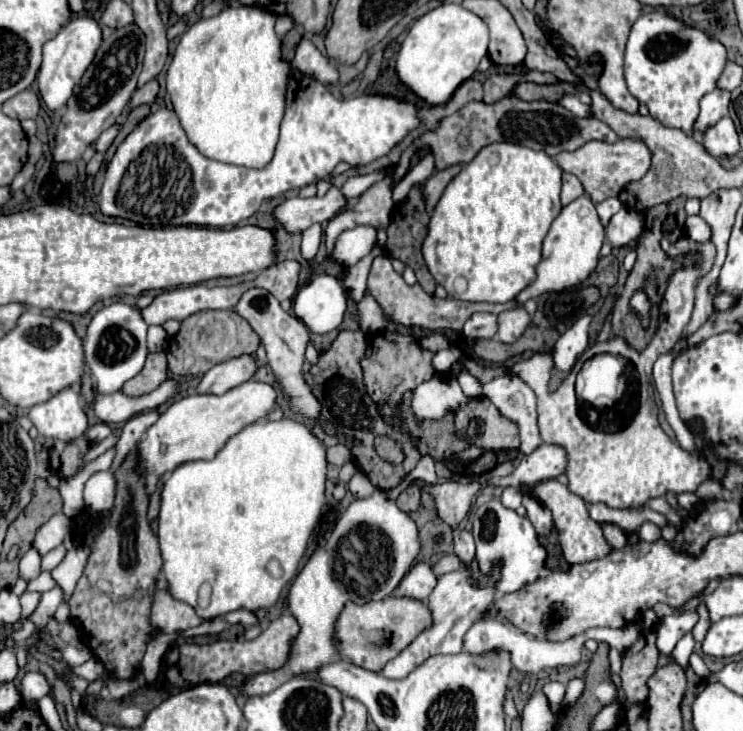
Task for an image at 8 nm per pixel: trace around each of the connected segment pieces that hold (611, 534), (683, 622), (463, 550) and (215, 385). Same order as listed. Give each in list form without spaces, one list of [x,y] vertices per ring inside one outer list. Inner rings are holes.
[[[603,524],[603,534],[605,534],[605,540],[611,546],[611,550],[619,550],[627,544],[625,532],[613,524]]]
[[[685,610],[683,614],[677,616],[665,616],[660,627],[656,631],[656,644],[662,654],[671,654],[675,644],[693,630],[697,624],[699,614],[697,610]]]
[[[455,530],[453,536],[455,536],[455,554],[457,554],[457,556],[465,562],[465,566],[469,568],[473,556],[475,556],[473,536],[471,536],[471,532],[465,532],[465,530]]]
[[[241,356],[213,366],[195,388],[197,394],[225,394],[227,390],[247,382],[257,370],[255,356]]]

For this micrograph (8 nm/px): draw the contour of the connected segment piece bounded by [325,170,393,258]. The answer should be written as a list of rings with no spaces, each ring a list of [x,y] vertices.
[[[393,170],[387,174],[385,180],[365,190],[359,198],[359,204],[353,210],[343,210],[329,220],[329,226],[325,230],[327,258],[331,258],[335,250],[335,242],[345,230],[351,230],[357,226],[373,226],[375,230],[379,228],[387,230],[391,222],[391,210],[393,210],[391,186],[393,186]]]

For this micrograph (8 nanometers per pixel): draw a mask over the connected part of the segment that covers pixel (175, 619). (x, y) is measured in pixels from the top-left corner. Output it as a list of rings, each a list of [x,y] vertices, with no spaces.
[[[157,590],[155,592],[155,602],[151,610],[151,624],[155,626],[157,632],[161,634],[171,634],[179,630],[187,630],[191,626],[199,626],[205,620],[197,616],[195,608],[175,600],[171,594]]]

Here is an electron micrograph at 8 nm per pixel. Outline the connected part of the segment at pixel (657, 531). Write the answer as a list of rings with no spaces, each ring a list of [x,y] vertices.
[[[645,522],[641,528],[639,528],[639,538],[643,542],[657,542],[661,540],[661,528],[655,526],[653,522]]]

